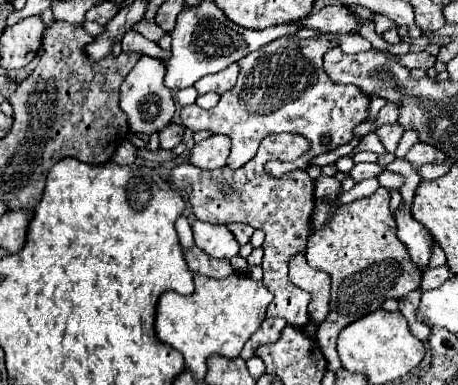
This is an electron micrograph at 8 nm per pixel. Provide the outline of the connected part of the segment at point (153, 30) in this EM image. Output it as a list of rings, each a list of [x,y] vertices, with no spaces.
[[[137,22],[133,26],[133,30],[139,32],[139,34],[143,34],[147,40],[153,40],[153,42],[159,42],[159,38],[165,34],[155,22]]]

